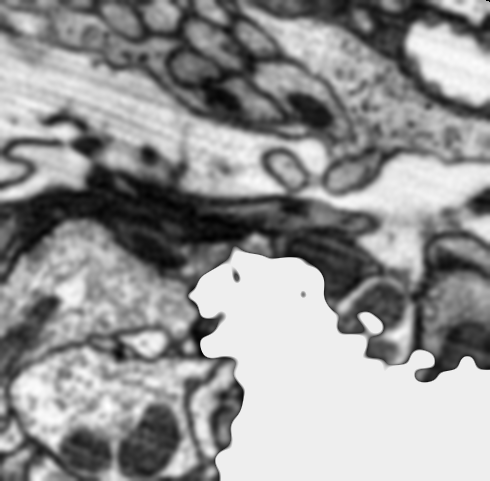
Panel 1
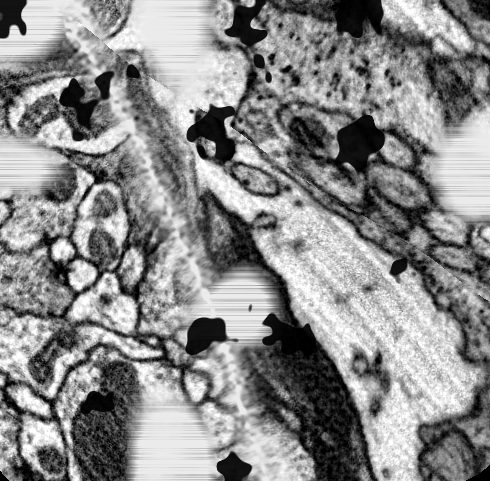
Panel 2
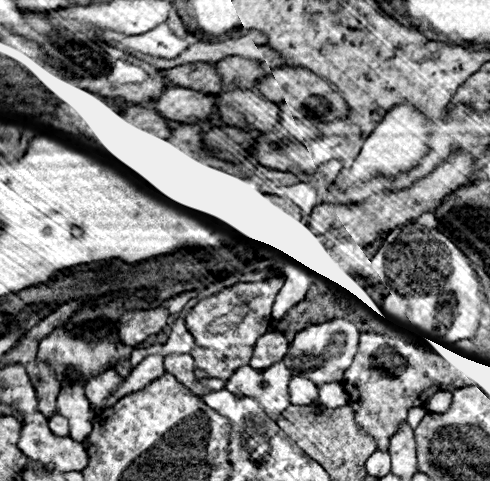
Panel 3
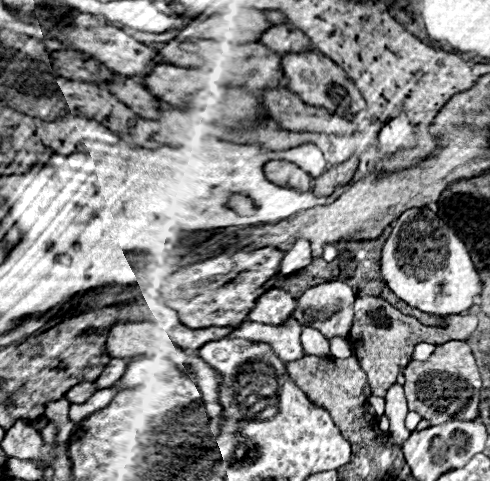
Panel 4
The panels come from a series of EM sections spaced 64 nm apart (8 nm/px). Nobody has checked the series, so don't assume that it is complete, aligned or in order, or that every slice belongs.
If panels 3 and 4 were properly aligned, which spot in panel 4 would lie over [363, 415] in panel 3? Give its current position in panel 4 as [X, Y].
[361, 364]

